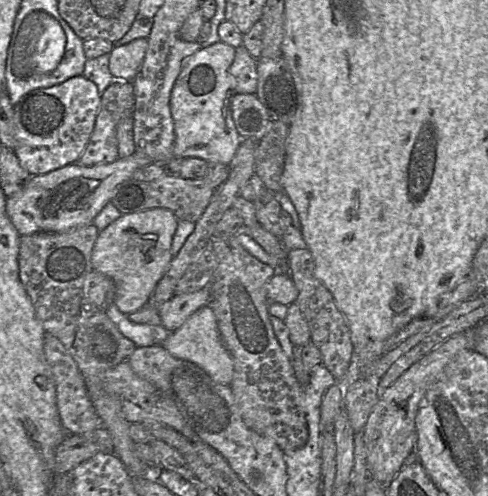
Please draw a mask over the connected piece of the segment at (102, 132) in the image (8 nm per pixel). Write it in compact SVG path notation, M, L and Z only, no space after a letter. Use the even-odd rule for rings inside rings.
M118 81L109 85L100 97L100 110L89 142L79 163L96 166L116 161L118 155L117 125L128 116L133 116L135 95L133 81Z

